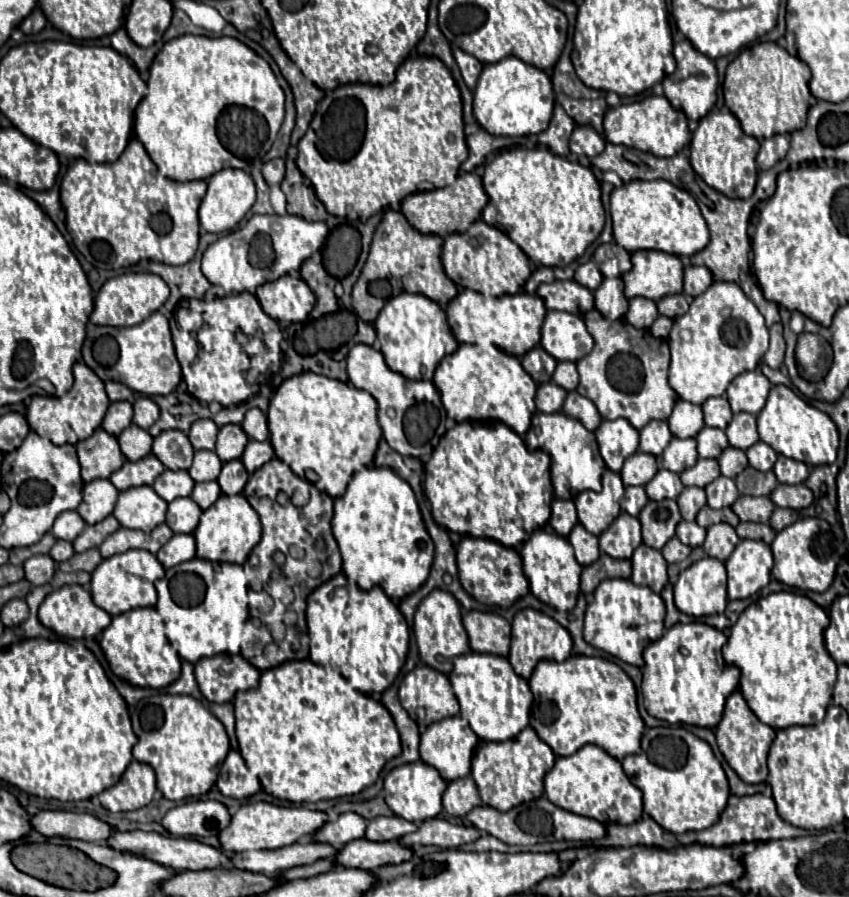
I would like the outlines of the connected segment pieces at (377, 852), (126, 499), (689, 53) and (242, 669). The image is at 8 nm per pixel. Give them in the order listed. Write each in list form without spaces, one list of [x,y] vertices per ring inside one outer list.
[[[367,838],[351,840],[345,848],[339,850],[335,862],[347,868],[361,868],[373,872],[375,868],[387,864],[403,864],[411,860],[413,850],[403,842],[371,842]]]
[[[135,486],[119,492],[113,516],[121,526],[151,532],[157,524],[165,522],[167,502],[151,486]]]
[[[681,40],[673,48],[673,56],[677,60],[677,70],[663,80],[665,96],[671,106],[683,110],[689,120],[701,120],[717,100],[717,68],[711,58],[701,54],[691,46],[689,40]]]
[[[215,654],[195,664],[195,678],[211,702],[229,702],[237,690],[257,688],[261,673],[239,654]]]

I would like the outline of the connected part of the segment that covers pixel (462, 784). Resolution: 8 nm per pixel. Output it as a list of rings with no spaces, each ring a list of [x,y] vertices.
[[[471,776],[449,782],[443,794],[443,808],[451,816],[465,816],[469,810],[473,810],[479,804],[481,804],[481,798]]]

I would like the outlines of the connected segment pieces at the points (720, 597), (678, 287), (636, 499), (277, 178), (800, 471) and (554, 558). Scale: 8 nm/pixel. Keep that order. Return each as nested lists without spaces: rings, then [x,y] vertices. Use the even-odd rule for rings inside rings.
[[[701,558],[679,574],[675,606],[689,616],[719,614],[727,606],[725,564],[717,558]]]
[[[637,250],[631,254],[633,268],[623,274],[625,296],[659,300],[683,290],[683,264],[677,256],[659,250]]]
[[[627,486],[625,488],[625,496],[620,500],[620,508],[622,512],[629,512],[629,514],[639,514],[641,508],[647,504],[647,494],[643,486]]]
[[[273,158],[263,164],[263,178],[267,180],[269,186],[281,184],[283,176],[285,176],[285,160],[283,158]]]
[[[787,456],[777,458],[777,462],[773,466],[773,472],[775,472],[777,480],[783,482],[783,484],[801,484],[809,476],[807,464],[799,462],[799,460],[793,460],[793,458],[787,458]]]
[[[551,526],[535,530],[527,542],[519,548],[521,560],[523,560],[523,572],[529,580],[531,592],[545,604],[557,608],[557,610],[573,610],[579,594],[579,576],[583,566],[577,562],[575,552],[571,550],[571,544],[565,536],[555,534]]]

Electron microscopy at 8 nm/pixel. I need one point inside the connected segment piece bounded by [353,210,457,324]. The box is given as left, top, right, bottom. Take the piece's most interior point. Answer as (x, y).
(412, 261)

